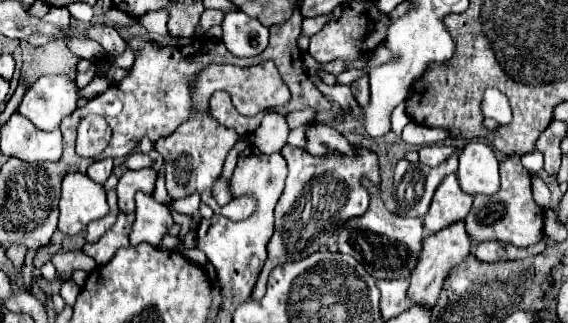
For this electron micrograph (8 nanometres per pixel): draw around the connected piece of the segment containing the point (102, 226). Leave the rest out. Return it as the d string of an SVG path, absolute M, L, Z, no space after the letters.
M114 190L108 192L108 206L110 206L110 212L106 214L106 218L94 220L94 222L90 222L90 224L86 226L86 242L88 242L88 244L96 242L96 240L106 232L106 228L110 228L110 226L114 224L116 216L118 216L118 212L120 212L120 210L118 210L118 204L116 204L116 194L114 194Z

